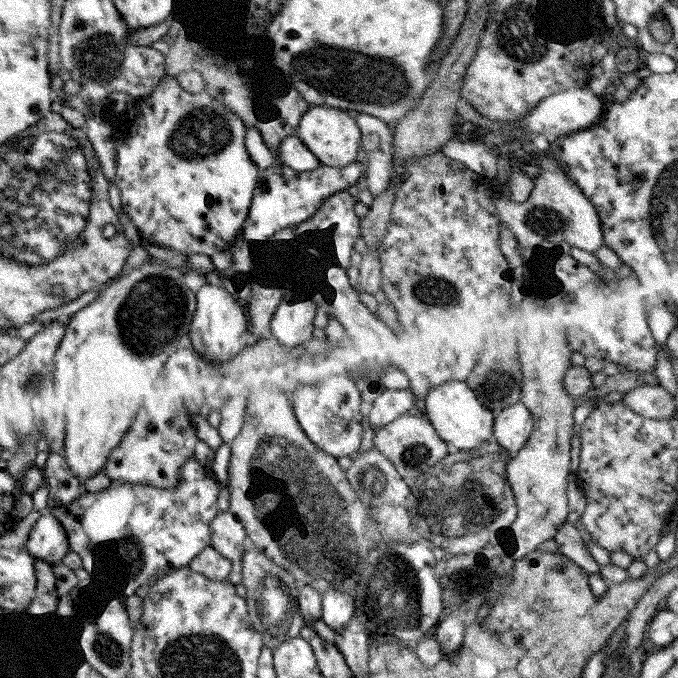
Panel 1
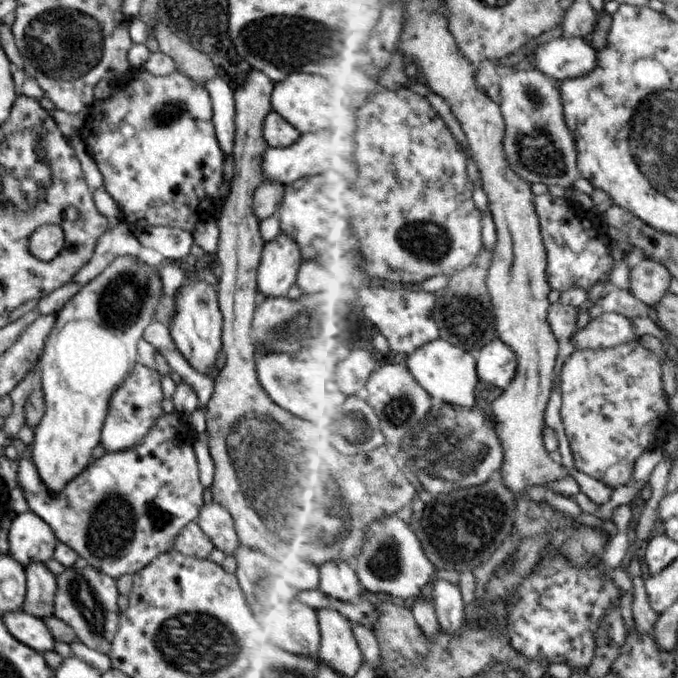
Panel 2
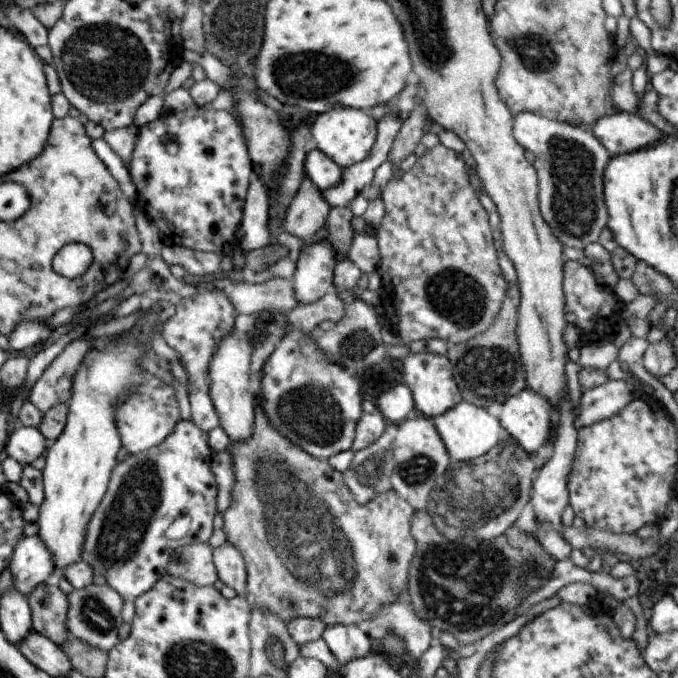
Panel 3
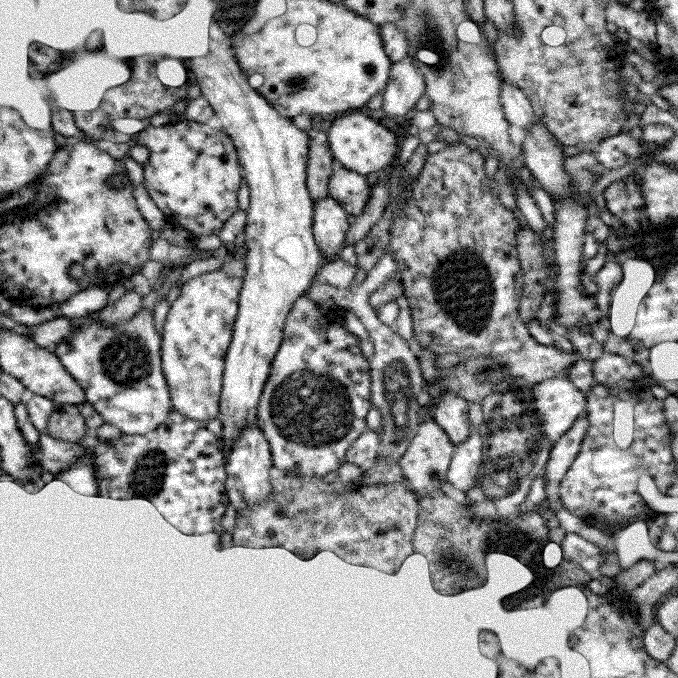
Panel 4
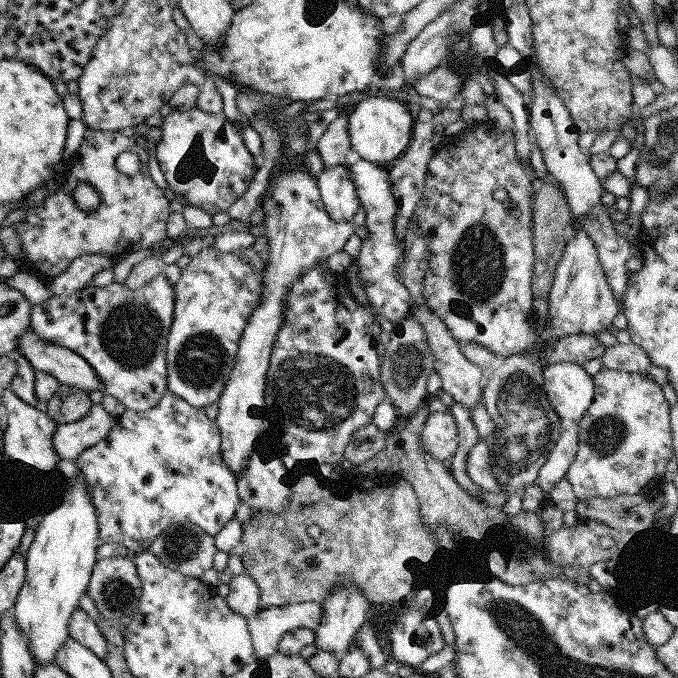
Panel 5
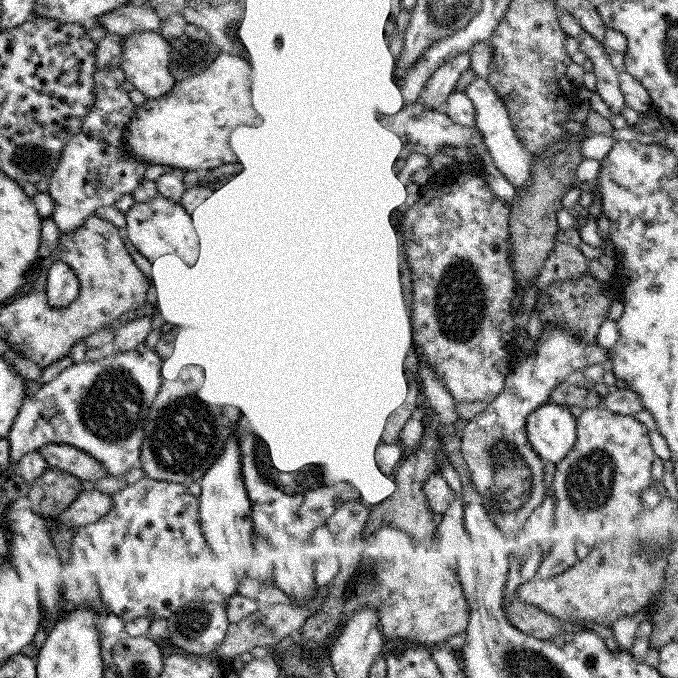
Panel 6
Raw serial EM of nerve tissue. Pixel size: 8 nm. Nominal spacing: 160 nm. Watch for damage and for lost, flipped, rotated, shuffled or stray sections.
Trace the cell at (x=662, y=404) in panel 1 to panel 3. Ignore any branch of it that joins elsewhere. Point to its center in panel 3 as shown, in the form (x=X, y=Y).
(x=598, y=404)

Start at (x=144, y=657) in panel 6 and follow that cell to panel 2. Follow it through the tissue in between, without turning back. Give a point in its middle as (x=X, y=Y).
(x=87, y=599)

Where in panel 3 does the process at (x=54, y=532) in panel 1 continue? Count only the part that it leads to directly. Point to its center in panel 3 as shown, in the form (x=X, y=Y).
(x=32, y=564)

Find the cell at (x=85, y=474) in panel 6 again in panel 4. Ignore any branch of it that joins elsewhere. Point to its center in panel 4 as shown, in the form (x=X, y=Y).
(x=40, y=371)

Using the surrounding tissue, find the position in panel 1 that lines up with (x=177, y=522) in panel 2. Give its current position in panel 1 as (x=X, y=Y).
(x=193, y=544)

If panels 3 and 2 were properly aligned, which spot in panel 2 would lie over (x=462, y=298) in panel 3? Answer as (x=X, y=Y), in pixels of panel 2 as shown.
(x=438, y=243)

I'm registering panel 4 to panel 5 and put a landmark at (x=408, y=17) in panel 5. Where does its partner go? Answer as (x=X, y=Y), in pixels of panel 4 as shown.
(x=397, y=31)

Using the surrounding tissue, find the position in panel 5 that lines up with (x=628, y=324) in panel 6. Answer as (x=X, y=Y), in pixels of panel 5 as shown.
(x=654, y=283)

